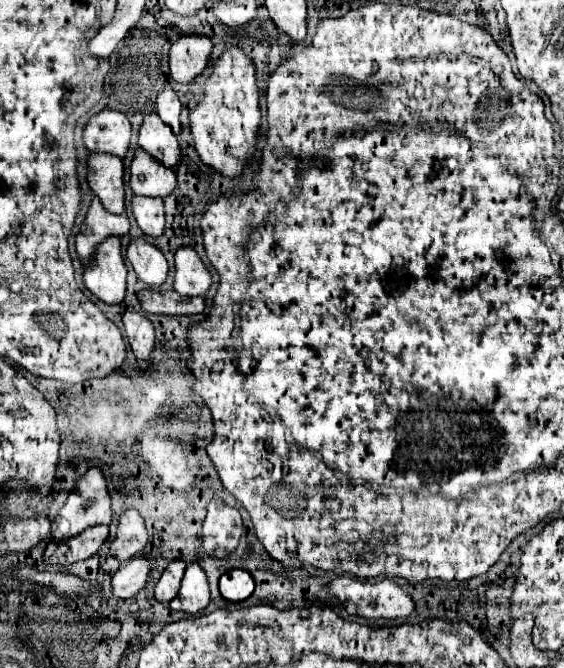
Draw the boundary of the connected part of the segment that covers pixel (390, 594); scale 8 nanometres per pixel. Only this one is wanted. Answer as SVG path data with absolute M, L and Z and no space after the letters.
M337 576L333 578L327 588L333 592L333 596L343 604L343 608L349 614L357 614L361 618L385 618L385 620L395 620L395 618L407 618L413 610L413 598L409 596L409 592L405 588L401 588L397 582L393 582L391 578L379 580L379 582L363 582L359 578L351 578L351 576Z

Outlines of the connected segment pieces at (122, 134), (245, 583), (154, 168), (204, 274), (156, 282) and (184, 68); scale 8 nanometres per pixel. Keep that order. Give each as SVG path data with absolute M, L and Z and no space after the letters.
M107 108L89 120L83 140L89 152L107 152L125 158L131 140L131 124L121 112Z
M241 568L225 572L219 580L219 592L229 602L241 602L241 600L249 598L253 588L255 588L253 576Z
M139 148L131 164L129 186L137 196L167 198L177 188L177 176L175 170L157 164L157 160L149 158L149 154Z
M193 248L175 252L175 270L175 290L181 296L205 296L211 288L211 274Z
M139 238L129 244L127 258L137 274L139 280L143 280L149 288L159 288L165 284L169 274L169 264L159 248L155 248L151 242Z
M183 36L169 52L171 78L179 84L189 84L203 74L209 64L213 42L207 36Z

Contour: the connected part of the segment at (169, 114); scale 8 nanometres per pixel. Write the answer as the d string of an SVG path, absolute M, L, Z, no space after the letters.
M165 84L163 92L157 98L157 114L163 122L167 122L171 126L173 134L181 134L181 122L179 122L181 102L169 84Z

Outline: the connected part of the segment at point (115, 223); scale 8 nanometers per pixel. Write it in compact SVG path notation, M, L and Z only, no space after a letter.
M93 198L87 218L81 224L79 234L75 236L75 246L77 246L77 254L83 262L85 268L89 268L93 262L93 256L97 254L97 248L103 240L107 240L109 236L125 236L129 234L129 220L127 216L113 216L111 212L105 212L103 204Z

